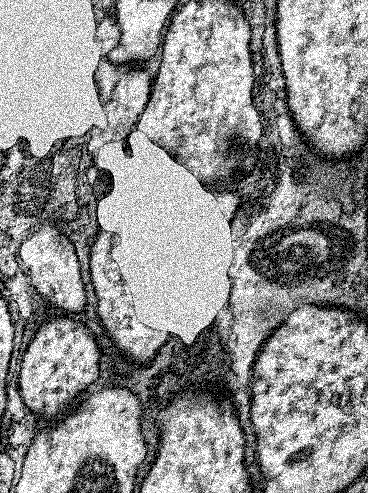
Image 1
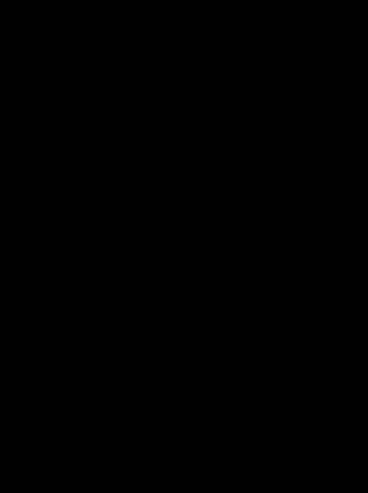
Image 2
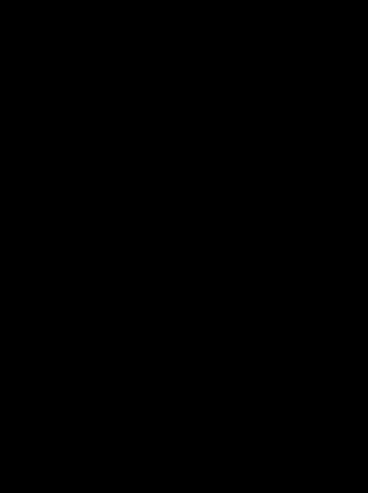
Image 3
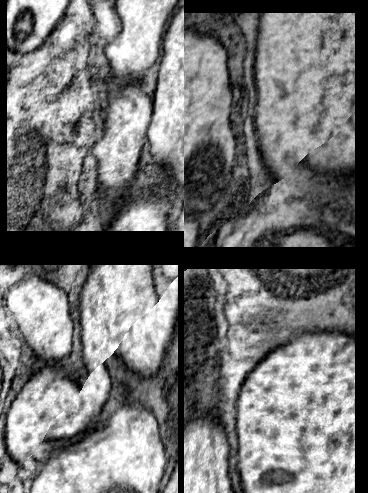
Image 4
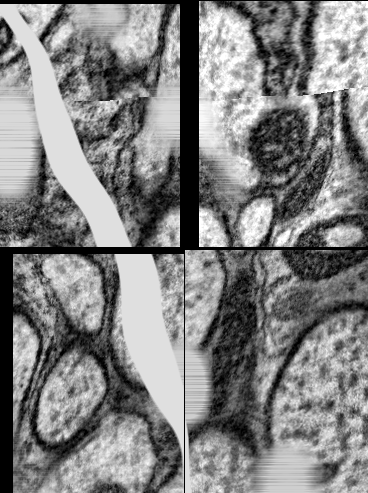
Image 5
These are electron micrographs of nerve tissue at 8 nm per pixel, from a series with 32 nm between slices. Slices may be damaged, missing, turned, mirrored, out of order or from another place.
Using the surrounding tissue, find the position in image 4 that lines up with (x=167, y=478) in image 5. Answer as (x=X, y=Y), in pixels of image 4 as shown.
(x=171, y=475)

